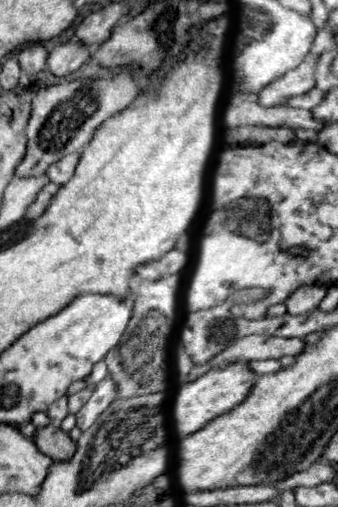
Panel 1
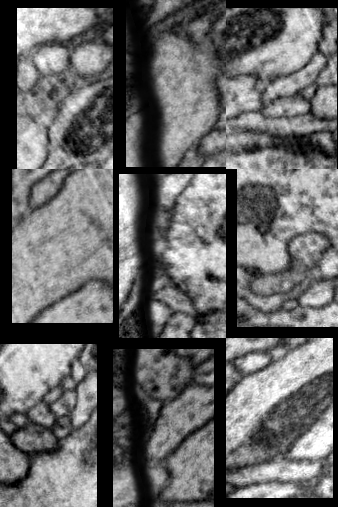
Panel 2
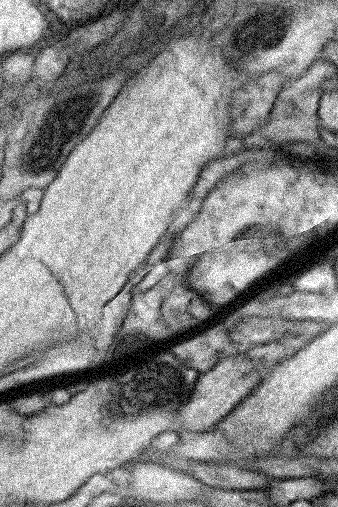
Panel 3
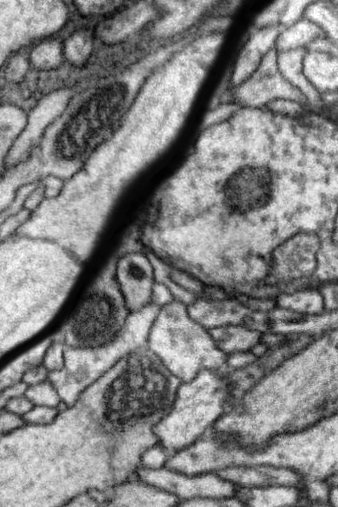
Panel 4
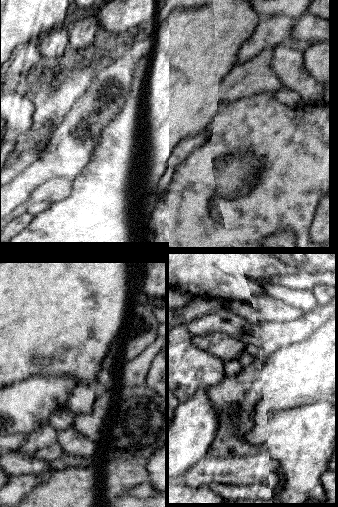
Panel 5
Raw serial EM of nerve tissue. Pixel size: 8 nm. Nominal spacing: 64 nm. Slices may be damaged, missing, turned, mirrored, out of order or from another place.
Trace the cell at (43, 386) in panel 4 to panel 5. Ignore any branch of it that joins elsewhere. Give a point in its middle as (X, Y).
(75, 445)

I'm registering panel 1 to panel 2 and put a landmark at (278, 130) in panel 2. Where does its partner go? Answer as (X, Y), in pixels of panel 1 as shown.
(285, 124)

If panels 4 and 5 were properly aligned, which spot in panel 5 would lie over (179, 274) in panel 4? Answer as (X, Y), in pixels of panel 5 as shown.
(175, 295)

